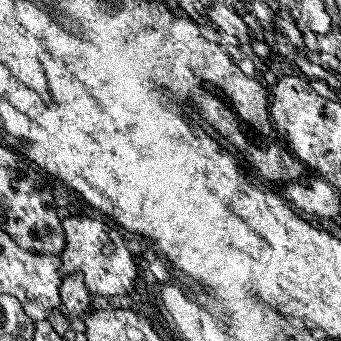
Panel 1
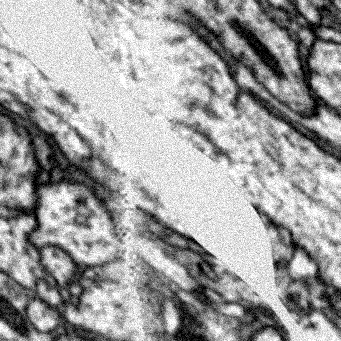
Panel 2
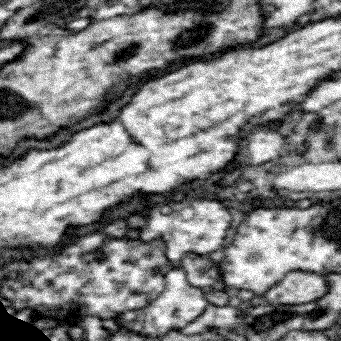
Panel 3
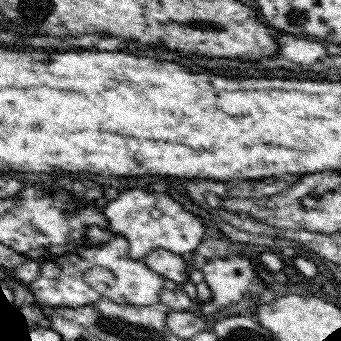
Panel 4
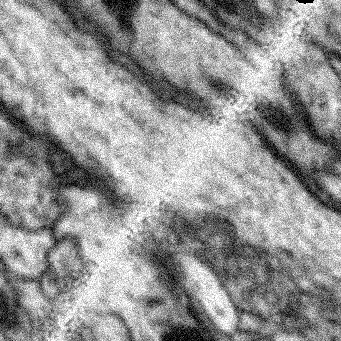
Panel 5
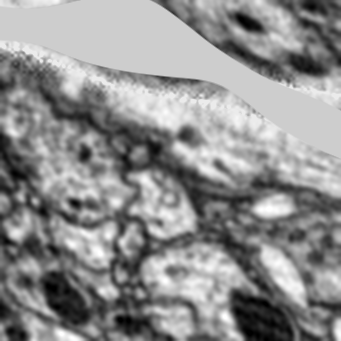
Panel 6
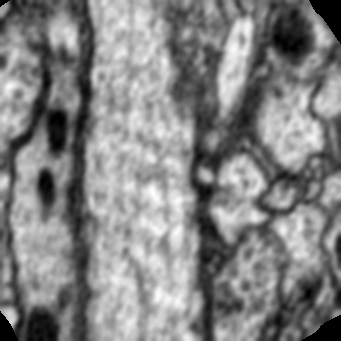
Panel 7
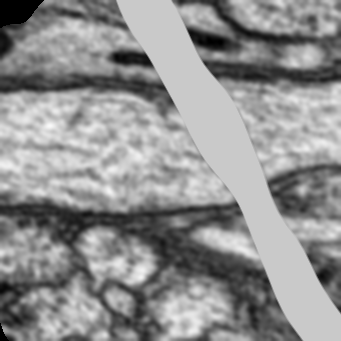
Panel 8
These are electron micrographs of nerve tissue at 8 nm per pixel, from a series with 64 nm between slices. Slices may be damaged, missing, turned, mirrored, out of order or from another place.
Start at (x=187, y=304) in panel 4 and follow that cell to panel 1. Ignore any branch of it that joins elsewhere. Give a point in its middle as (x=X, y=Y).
(x=58, y=321)

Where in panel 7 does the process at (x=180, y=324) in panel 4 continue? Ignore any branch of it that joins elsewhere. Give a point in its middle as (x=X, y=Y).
(x=334, y=184)

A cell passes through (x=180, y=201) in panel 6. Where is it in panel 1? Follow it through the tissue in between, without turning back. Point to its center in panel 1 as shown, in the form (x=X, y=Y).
(x=112, y=275)

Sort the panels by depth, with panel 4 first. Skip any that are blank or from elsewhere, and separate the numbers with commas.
4, 2, 8, 1, 7, 5, 3, 6

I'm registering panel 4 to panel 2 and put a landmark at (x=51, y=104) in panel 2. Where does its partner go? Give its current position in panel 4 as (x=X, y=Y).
(x=66, y=143)

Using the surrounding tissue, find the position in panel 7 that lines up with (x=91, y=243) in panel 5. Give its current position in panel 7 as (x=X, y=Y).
(x=250, y=187)

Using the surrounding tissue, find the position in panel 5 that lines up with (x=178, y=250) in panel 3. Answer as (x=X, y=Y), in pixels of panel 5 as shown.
(x=73, y=228)

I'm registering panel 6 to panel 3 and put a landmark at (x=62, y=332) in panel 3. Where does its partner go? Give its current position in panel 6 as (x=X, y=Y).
(x=0, y=171)

